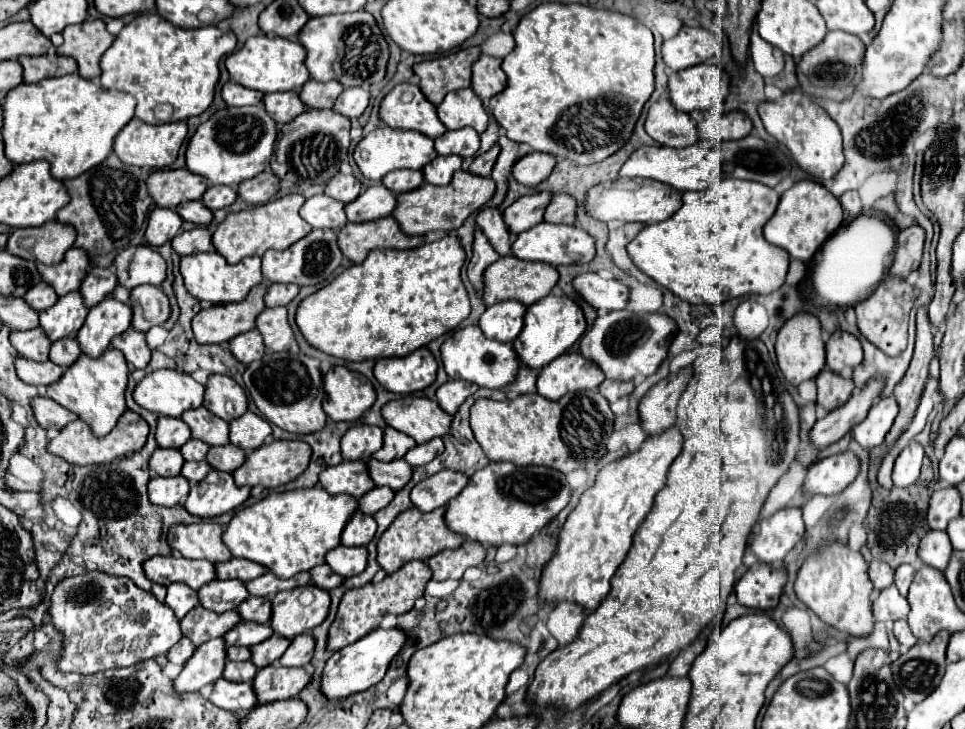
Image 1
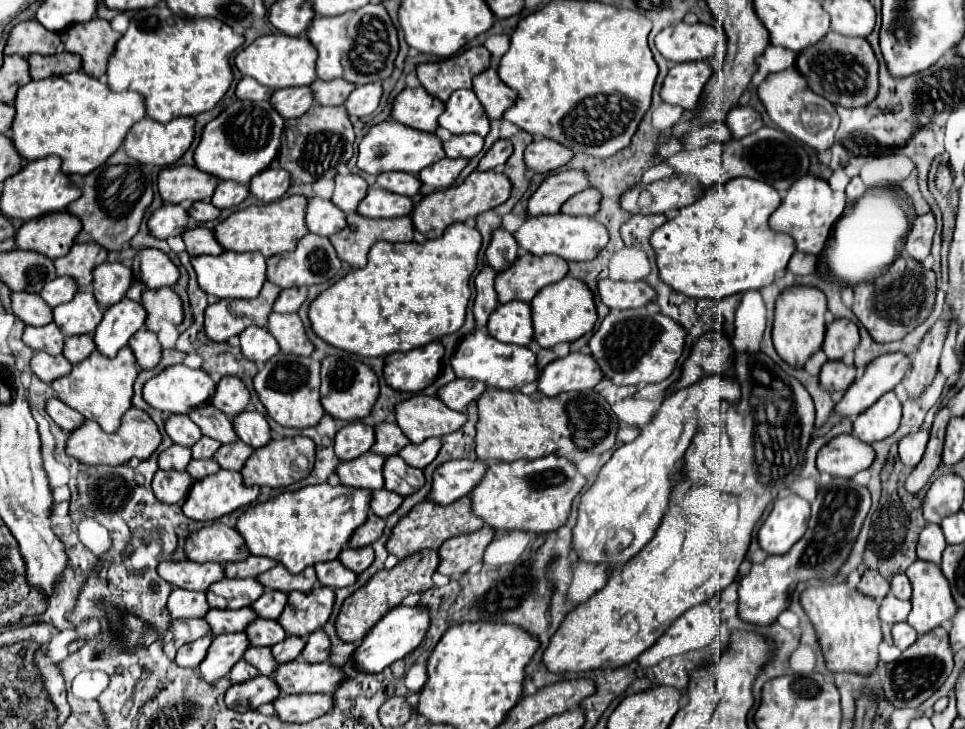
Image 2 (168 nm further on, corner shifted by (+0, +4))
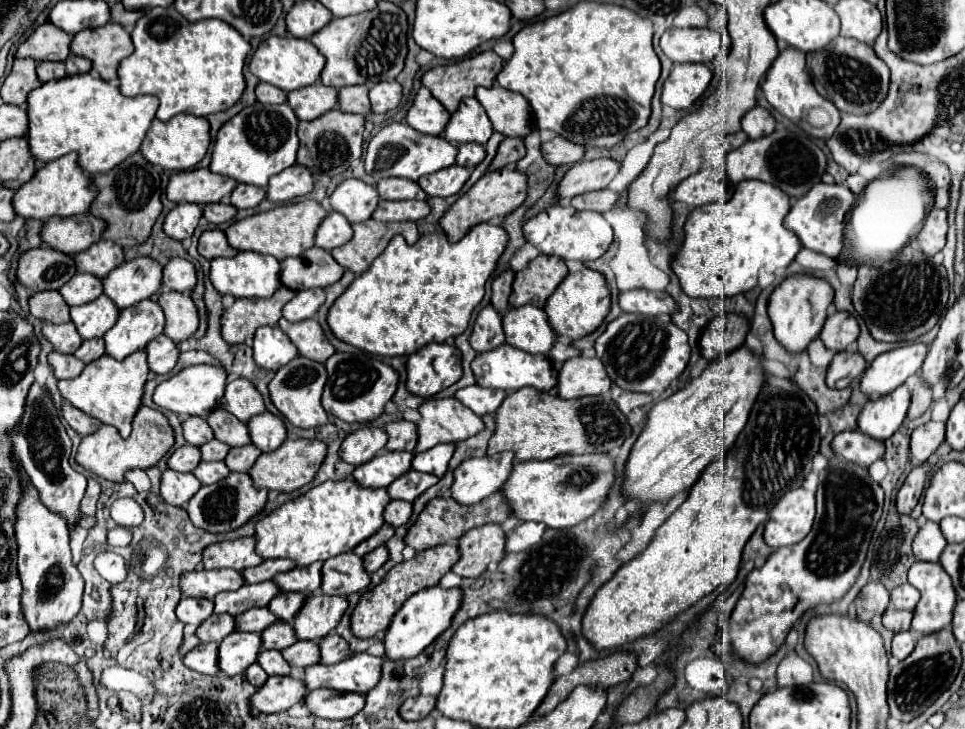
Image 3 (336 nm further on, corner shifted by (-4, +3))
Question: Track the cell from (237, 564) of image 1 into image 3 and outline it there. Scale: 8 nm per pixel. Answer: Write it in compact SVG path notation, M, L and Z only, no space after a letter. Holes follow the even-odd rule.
M264 560L262 564L258 566L252 566L252 568L246 568L242 570L242 578L246 584L254 584L254 582L264 582L264 580L272 580L274 574L280 574L280 572L286 572L286 570L292 570L296 564L290 562L290 560Z

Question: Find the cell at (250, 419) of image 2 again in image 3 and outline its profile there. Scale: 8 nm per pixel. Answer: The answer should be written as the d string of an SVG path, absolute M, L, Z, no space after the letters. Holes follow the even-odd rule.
M270 412L256 414L254 418L248 420L246 426L248 426L248 432L250 432L252 444L258 446L262 452L272 452L286 440L284 422Z

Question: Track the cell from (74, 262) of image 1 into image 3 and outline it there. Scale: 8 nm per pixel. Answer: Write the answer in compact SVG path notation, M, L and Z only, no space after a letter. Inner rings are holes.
M100 240L92 244L90 248L78 252L74 256L74 262L76 262L78 272L90 272L98 278L106 278L110 270L114 270L116 266L124 262L124 254L118 244L110 240Z

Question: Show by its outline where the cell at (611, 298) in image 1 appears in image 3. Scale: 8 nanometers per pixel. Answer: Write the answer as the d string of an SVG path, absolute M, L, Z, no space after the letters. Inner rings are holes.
M626 290L620 292L620 308L624 312L636 312L646 316L658 316L662 312L672 314L676 310L676 302L666 292L652 290Z

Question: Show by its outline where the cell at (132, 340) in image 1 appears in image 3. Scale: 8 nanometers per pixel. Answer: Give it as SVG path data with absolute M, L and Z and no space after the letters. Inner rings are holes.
M160 334L146 346L146 354L148 354L148 366L154 374L168 374L176 366L180 352L170 338Z

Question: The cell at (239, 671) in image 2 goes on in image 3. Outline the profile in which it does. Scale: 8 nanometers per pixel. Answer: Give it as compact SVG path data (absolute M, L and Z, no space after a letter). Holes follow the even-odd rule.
M252 664L248 670L246 670L246 680L252 684L252 686L262 686L264 682L266 682L266 678L268 678L268 674L260 668L260 664Z

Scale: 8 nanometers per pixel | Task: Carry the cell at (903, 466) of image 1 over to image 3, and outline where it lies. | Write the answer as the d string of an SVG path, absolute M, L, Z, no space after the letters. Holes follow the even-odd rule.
M926 422L924 426L918 426L910 438L910 454L914 466L926 462L942 442L944 442L944 422Z

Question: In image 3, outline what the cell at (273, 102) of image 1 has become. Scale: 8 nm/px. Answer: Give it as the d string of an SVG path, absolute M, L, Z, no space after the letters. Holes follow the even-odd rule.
M312 84L288 92L288 104L298 120L314 120L320 114L336 108L336 102L338 90L324 84Z

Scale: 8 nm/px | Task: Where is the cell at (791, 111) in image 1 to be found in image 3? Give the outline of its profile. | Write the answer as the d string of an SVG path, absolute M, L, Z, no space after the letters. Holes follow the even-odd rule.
M790 46L784 52L780 52L778 58L772 62L766 78L764 78L762 90L764 90L770 106L774 110L778 110L782 116L786 116L788 120L792 120L792 122L796 120L798 126L806 134L820 138L820 140L828 140L836 132L836 128L840 124L840 112L826 98L822 98L816 92L812 78L806 72L806 54L804 52L794 50Z

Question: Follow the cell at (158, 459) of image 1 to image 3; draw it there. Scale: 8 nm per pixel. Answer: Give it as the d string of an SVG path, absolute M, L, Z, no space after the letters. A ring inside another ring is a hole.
M184 444L182 448L178 448L170 454L168 468L176 470L176 472L192 472L194 466L198 466L198 462L200 462L200 450L190 444Z

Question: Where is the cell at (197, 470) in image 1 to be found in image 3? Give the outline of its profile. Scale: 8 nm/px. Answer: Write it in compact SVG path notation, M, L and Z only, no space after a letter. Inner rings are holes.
M200 462L200 464L192 470L192 474L194 474L202 484L214 484L214 482L226 478L228 472L230 472L230 470L228 470L228 466L226 466L224 462Z

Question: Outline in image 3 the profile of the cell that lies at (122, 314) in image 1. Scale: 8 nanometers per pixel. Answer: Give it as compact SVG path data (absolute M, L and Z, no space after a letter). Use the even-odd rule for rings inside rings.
M142 300L130 308L120 310L118 322L106 332L106 354L124 360L136 350L160 336L164 330L164 312L152 300Z

